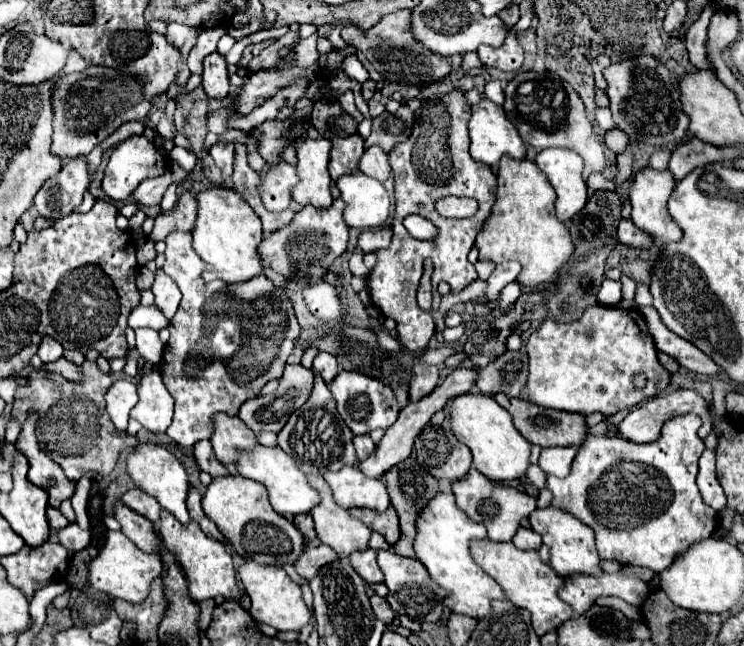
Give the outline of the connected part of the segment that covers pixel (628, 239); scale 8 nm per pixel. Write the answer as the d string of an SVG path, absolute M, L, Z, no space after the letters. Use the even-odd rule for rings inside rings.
M622 219L618 225L618 241L632 247L650 247L654 239L646 233L642 233L630 219Z

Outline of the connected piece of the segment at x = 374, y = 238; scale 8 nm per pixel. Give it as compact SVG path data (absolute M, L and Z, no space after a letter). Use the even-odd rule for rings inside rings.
M380 227L380 229L364 229L358 237L358 245L364 253L374 253L376 249L388 247L392 241L392 229Z

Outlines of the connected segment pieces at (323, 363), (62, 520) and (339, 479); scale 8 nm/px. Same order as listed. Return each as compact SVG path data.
M318 353L316 359L314 359L314 371L326 381L330 383L336 375L338 375L338 363L336 363L336 357L330 355L330 353Z
M48 507L48 509L46 509L46 517L48 517L48 525L50 525L52 529L64 529L64 527L68 525L66 517L64 517L58 509L54 509L54 507Z
M342 467L340 471L326 473L324 481L334 493L334 501L342 509L368 507L374 511L386 511L390 497L382 479L370 479L358 473L356 467Z

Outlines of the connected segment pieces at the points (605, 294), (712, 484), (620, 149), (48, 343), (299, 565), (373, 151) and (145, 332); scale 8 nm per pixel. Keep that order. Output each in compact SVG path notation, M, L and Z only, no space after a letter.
M604 279L600 291L598 291L598 301L602 305L616 305L622 299L622 283L620 281L612 281L612 279Z
M704 451L700 457L700 473L698 473L698 487L706 504L720 512L727 505L727 498L716 477L716 459L714 451Z
M614 129L614 131L606 133L604 143L606 143L606 147L608 147L612 153L620 155L620 153L624 153L624 151L626 151L626 147L630 145L630 139L628 139L628 135L626 135L626 133L622 133L622 131L616 131L616 129Z
M44 339L38 347L38 357L44 361L44 363L50 363L50 361L56 361L62 357L62 345L54 339Z
M318 543L318 545L308 545L294 567L304 579L310 581L310 577L314 577L314 573L318 573L322 565L328 565L334 561L338 561L338 555L334 553L334 549Z
M368 147L362 155L362 161L358 163L360 171L368 177L374 177L378 181L386 181L390 177L390 163L388 163L388 155L382 153L380 147Z
M138 328L135 330L135 337L140 356L152 365L159 365L165 345L160 341L158 332L150 328Z

